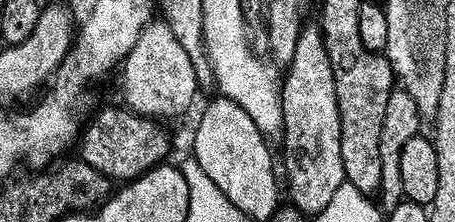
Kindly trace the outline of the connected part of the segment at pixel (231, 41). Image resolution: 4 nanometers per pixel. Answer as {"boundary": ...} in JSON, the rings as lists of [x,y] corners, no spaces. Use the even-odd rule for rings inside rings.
{"boundary":[[[209,19],[209,39],[205,42],[205,50],[213,62],[213,78],[216,86],[221,86],[220,94],[239,104],[247,117],[255,121],[266,140],[280,140],[285,133],[281,104],[283,83],[279,75],[277,79],[279,71],[276,66],[268,62],[265,64],[259,56],[253,55],[249,37],[251,38],[251,31],[246,26],[245,19]]]}

